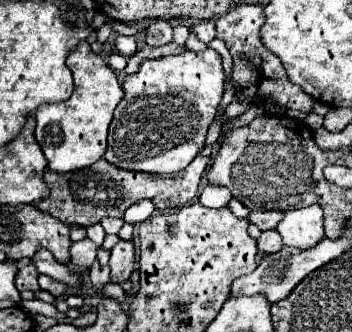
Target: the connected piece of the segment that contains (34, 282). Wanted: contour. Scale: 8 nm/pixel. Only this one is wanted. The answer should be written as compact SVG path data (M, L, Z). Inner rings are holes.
M28 263L26 267L22 267L18 273L16 273L16 287L18 291L24 291L24 289L30 289L30 291L38 291L38 271L32 263Z

